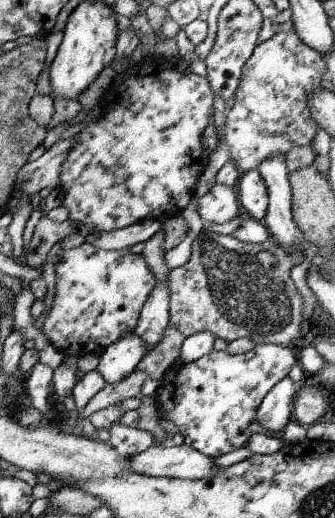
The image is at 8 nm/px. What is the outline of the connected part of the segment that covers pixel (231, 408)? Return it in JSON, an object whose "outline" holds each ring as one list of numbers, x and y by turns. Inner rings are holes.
{"outline":[[264,344,256,345,254,350,245,354,230,354,228,350,212,350,199,360,190,363,179,363,163,375,161,386,157,392,156,400,158,410,164,412,164,419,170,420,180,430,179,434,184,437,184,443,192,446,198,452,207,456,219,457,236,451,248,442,254,429,251,430,250,422,256,428,256,416,262,400,268,392,289,376,292,367,297,364,294,352,288,345]]}

